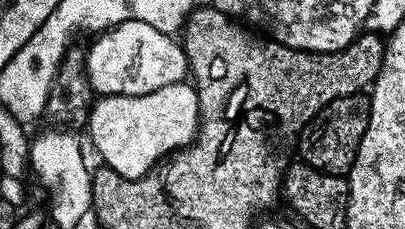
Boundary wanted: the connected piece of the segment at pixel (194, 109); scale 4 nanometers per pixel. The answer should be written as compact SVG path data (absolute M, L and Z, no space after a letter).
M189 82L163 86L163 90L142 96L102 96L94 99L87 121L89 140L105 159L102 160L104 167L115 170L124 180L146 176L178 148L188 148L191 142L196 141L200 126L197 89Z

